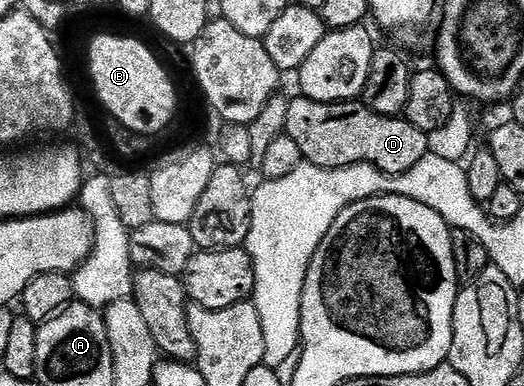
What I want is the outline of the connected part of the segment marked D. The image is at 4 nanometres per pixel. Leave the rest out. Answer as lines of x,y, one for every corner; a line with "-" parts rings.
293,98
286,113
286,133
302,149
304,162
326,169
373,163
383,175
403,175
430,152
429,132
414,129
403,117
382,117
360,101
323,103

